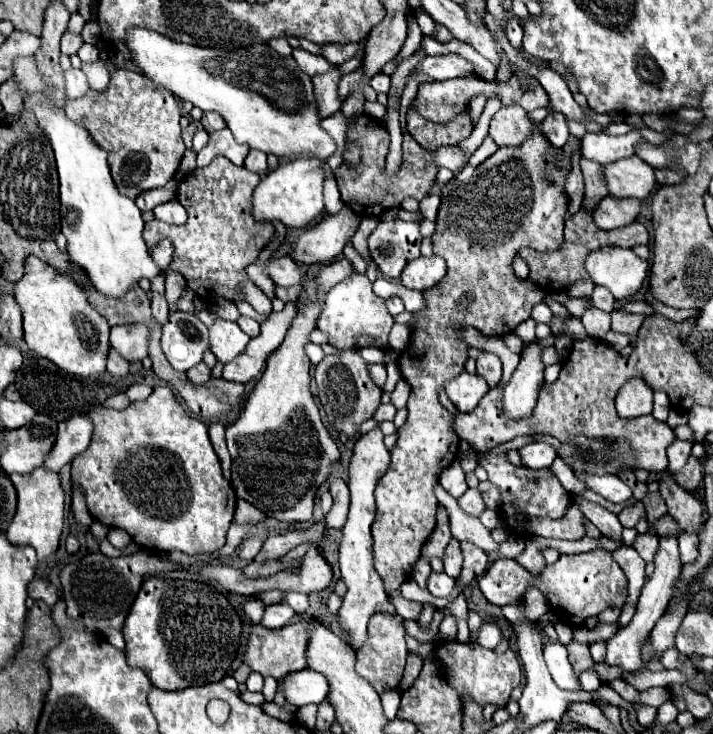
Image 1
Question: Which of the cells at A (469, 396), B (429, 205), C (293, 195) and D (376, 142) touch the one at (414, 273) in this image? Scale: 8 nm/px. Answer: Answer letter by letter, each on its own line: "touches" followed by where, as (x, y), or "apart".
A: apart
B: apart
C: apart
D: apart

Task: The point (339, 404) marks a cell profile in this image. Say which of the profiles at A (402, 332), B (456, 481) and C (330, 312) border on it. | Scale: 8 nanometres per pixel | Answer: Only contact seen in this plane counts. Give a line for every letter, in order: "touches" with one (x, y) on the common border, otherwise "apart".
A: apart
B: apart
C: touches (347, 348)

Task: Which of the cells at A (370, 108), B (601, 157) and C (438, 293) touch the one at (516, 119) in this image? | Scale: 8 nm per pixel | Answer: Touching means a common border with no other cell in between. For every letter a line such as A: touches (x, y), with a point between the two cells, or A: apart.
A: apart
B: apart
C: touches (521, 142)

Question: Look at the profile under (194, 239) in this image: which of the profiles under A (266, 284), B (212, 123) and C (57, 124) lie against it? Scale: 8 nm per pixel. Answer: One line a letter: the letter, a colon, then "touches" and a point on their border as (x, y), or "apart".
A: touches (254, 283)
B: apart
C: touches (143, 237)

